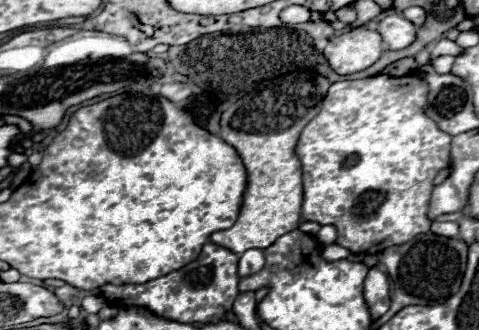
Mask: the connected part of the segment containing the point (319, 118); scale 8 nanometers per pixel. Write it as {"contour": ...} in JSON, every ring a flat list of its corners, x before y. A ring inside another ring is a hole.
{"contour":[[418,72,406,76,376,74,362,80,334,82,322,102,322,110,302,130,296,154,302,162,304,204,302,218,338,228,336,244,346,246,352,254,380,254,380,250,408,242,416,234,428,232,428,202,434,176,448,166,452,136,442,132,426,116,428,84]]}

